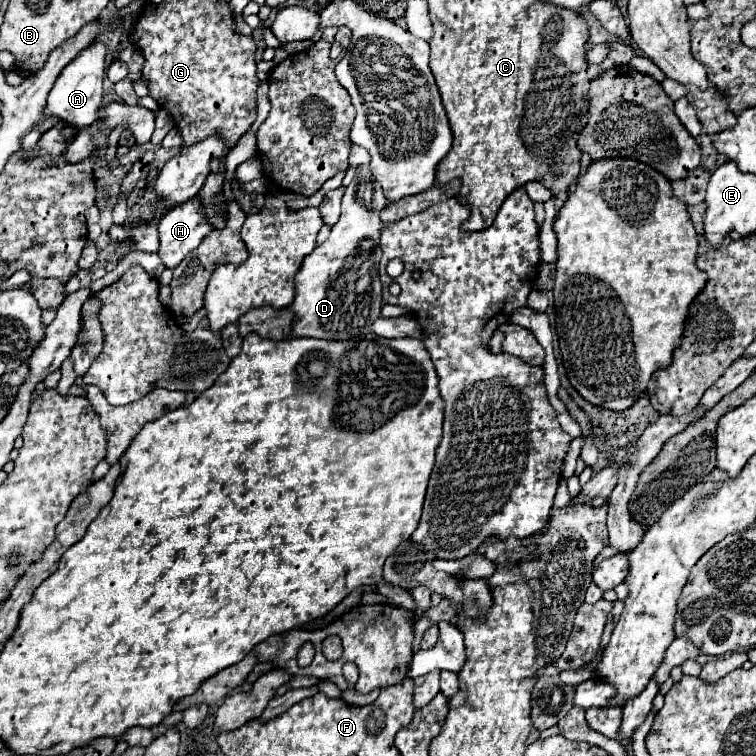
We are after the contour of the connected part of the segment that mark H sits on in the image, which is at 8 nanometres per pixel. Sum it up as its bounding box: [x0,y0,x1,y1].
[158,198,212,268]

